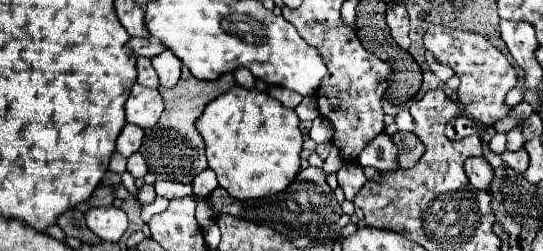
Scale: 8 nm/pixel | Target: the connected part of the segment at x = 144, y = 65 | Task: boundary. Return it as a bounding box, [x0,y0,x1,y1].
[137,56,159,88]

